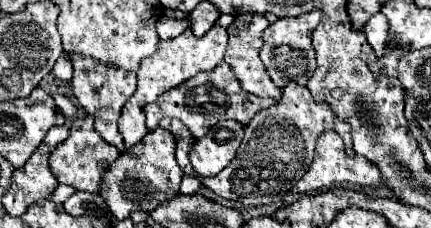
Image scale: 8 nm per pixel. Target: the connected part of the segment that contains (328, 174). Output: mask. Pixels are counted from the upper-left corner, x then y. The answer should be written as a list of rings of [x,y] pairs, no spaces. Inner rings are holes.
[[[326,132],[324,136],[320,136],[320,140],[316,144],[312,168],[300,178],[300,182],[296,184],[296,192],[300,192],[300,194],[318,192],[318,190],[324,190],[324,188],[334,188],[342,182],[358,184],[358,186],[378,186],[378,184],[382,184],[382,176],[380,176],[376,164],[368,162],[364,156],[354,156],[354,158],[346,156],[340,136],[336,132]]]

